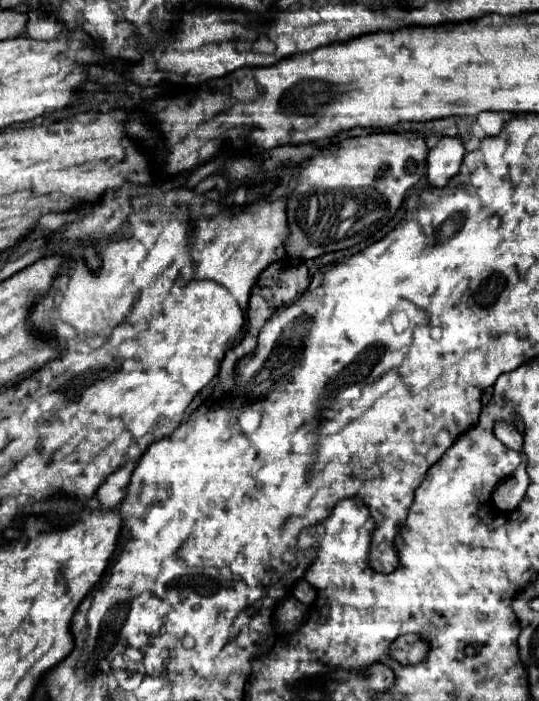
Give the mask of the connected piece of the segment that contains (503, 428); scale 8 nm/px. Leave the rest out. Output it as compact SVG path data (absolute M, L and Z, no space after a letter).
M495 424L495 436L505 442L509 448L513 450L523 450L523 438L521 434L513 428L513 426L507 426L507 424Z

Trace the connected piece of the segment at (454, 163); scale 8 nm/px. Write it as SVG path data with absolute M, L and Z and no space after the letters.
M457 136L439 138L437 146L429 150L427 166L429 166L429 186L443 188L459 172L461 160L465 156L465 146Z

